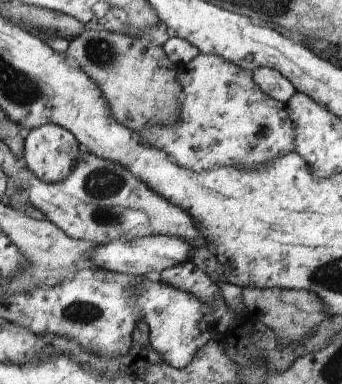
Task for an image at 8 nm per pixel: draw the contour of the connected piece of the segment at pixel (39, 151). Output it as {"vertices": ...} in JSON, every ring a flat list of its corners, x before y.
{"vertices":[[47,123,30,130,25,135,23,161,38,179,46,183,58,183,66,179,78,163,80,145,75,135,69,130,53,123]]}

